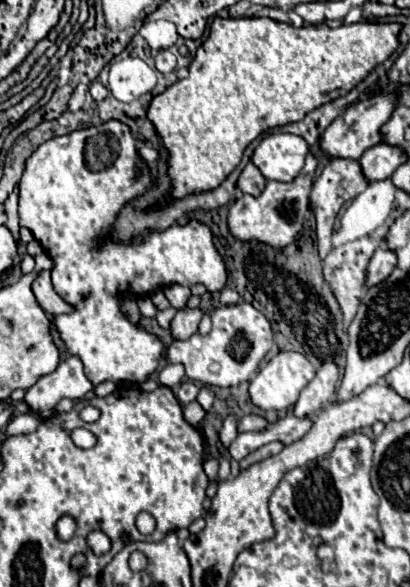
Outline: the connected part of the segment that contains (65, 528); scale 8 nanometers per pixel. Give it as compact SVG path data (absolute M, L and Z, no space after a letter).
M72 516L58 518L58 522L56 522L56 534L58 534L60 540L64 540L64 542L70 540L72 534L74 534L74 530L76 530L76 522L74 522Z

